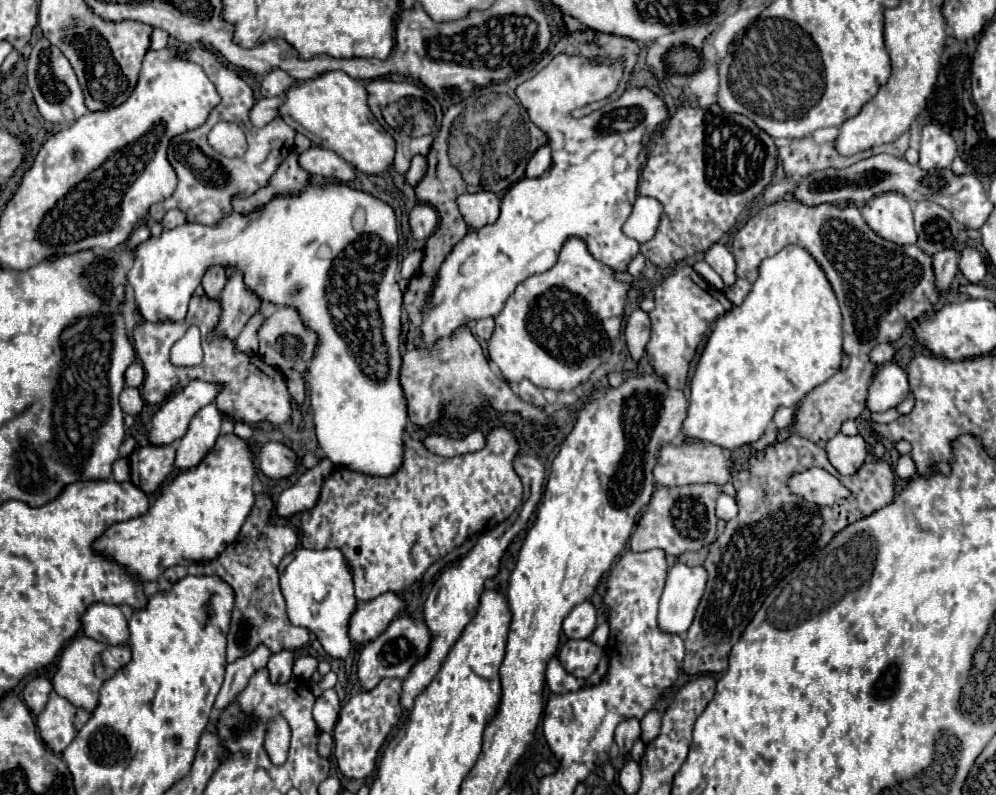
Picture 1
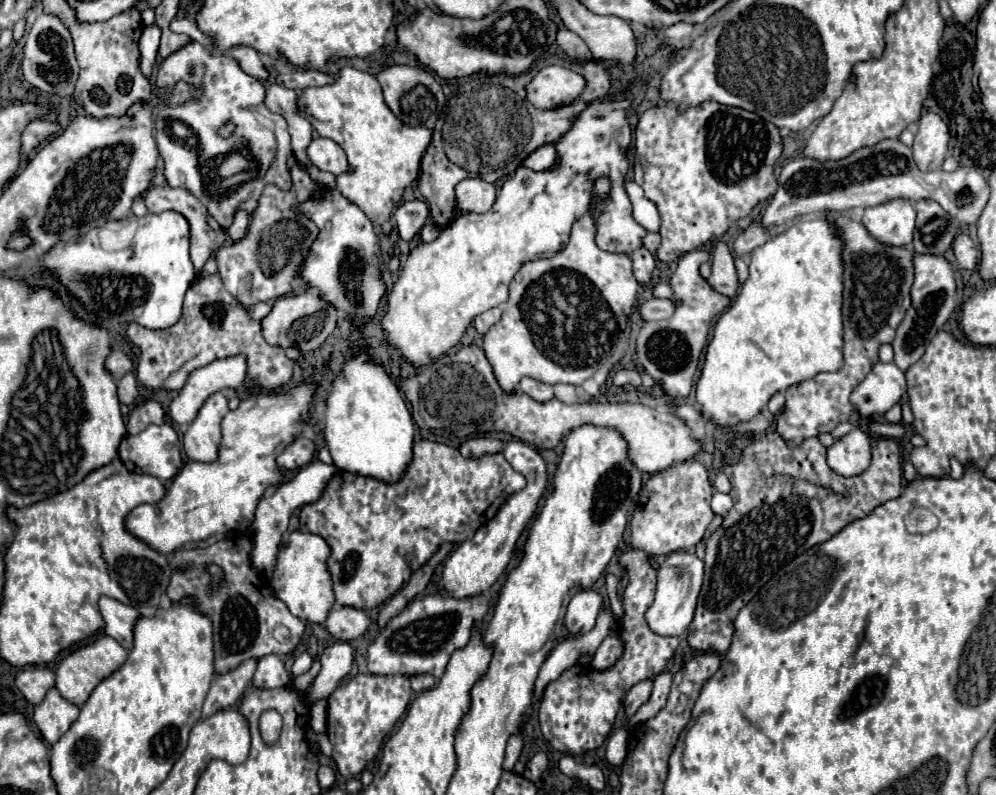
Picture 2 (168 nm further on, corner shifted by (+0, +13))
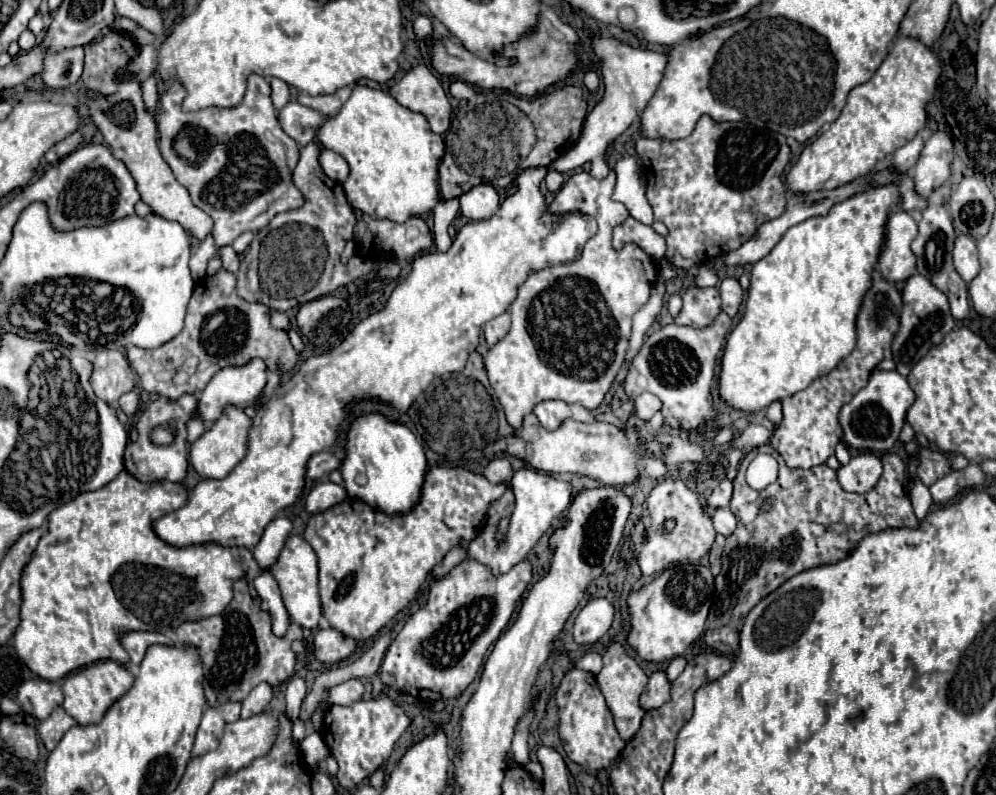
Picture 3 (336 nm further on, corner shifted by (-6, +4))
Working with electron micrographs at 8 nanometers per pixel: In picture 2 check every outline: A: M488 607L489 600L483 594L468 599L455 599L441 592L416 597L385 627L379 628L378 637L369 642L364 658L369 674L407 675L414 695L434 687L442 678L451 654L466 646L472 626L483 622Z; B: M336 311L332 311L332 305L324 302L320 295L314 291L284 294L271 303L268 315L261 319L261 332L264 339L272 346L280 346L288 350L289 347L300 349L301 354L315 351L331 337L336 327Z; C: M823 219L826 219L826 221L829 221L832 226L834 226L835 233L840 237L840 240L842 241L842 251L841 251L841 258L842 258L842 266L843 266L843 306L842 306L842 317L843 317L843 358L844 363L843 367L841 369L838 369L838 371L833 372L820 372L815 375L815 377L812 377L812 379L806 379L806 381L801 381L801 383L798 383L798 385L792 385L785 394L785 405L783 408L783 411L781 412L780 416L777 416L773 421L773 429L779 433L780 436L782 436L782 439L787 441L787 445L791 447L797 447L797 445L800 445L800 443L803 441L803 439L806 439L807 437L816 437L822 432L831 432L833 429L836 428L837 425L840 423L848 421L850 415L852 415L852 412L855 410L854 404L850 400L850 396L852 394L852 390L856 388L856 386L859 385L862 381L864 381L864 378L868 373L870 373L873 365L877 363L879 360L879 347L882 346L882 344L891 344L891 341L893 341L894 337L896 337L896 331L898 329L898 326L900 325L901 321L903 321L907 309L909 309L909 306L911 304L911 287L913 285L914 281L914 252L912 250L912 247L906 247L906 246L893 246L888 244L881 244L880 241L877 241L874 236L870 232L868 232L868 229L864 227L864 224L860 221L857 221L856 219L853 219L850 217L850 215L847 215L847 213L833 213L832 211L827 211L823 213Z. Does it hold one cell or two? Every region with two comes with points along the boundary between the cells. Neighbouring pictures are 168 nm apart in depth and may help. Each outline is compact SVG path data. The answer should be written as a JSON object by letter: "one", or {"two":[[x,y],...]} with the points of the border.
{"A":{"two":[[408,677],[412,674],[428,672],[436,680]]},"B":"one","C":"one"}

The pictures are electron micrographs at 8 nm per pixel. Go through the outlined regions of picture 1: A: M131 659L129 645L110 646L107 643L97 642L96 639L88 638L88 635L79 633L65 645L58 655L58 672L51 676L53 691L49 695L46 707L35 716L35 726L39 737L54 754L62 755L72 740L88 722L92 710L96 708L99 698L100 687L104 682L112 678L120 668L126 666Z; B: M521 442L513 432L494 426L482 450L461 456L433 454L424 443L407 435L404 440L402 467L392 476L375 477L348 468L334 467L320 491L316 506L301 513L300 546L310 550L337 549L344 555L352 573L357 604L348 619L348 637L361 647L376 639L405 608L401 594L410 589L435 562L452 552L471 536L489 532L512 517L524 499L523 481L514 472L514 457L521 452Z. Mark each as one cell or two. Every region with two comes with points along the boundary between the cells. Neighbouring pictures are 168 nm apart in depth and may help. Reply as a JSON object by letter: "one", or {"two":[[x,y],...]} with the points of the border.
{"A":{"two":[[53,691],[65,697],[73,705],[90,713]]},"B":{"two":[[400,595],[387,592],[381,593],[371,600],[357,601]]}}

